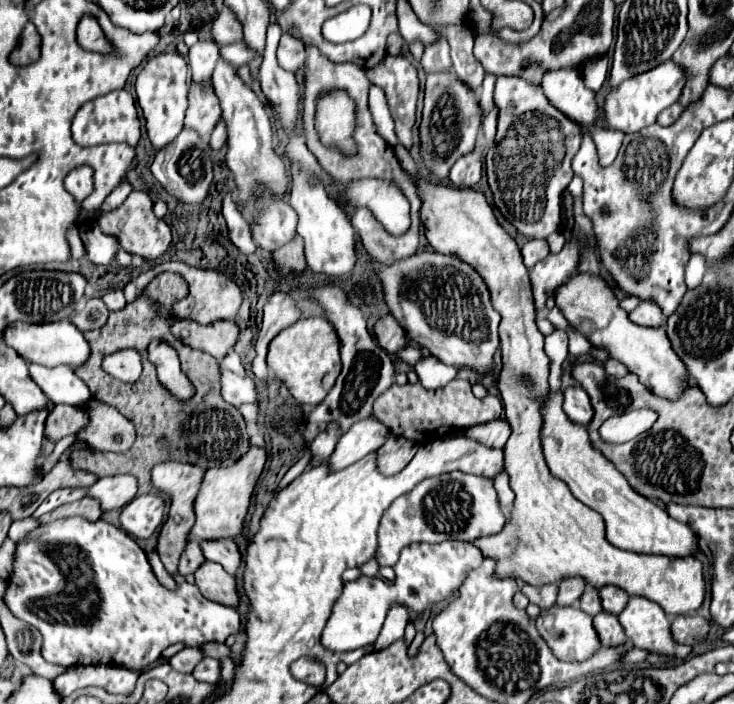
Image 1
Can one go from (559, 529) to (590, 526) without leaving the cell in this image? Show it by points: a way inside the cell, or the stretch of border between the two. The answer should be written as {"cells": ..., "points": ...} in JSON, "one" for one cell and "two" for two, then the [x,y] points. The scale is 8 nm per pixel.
{"cells":"one","points":[[589,532]]}

